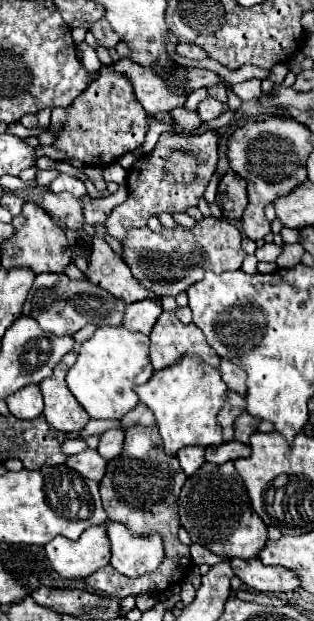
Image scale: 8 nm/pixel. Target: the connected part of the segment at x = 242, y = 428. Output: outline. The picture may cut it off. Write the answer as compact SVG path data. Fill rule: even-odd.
M243 412L235 422L235 440L249 444L249 436L257 430L259 422L261 420L257 420L255 416L249 416L249 412Z

